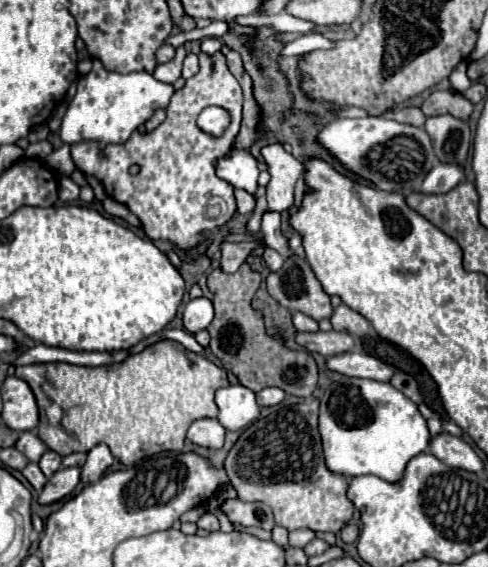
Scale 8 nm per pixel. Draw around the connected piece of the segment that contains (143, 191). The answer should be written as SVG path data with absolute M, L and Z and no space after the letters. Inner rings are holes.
M199 52L199 72L187 80L183 90L177 90L173 94L173 98L167 106L167 118L161 126L157 126L149 134L139 134L135 130L135 134L131 134L131 138L125 144L105 146L103 150L99 146L95 146L95 142L81 142L79 146L71 146L71 158L75 162L75 168L79 168L87 176L97 178L103 184L107 196L111 196L117 202L123 202L141 220L143 230L151 240L159 238L159 240L171 242L173 246L177 246L181 250L195 250L201 244L201 238L203 238L205 230L213 230L213 228L223 226L237 212L233 186L229 182L221 180L215 174L215 166L221 158L229 156L229 152L233 148L233 142L235 142L235 136L239 134L241 104L243 104L243 92L241 92L239 82L235 80L235 76L227 68L225 56L221 52L215 52L215 54ZM213 104L223 106L231 112L231 126L227 128L227 134L223 138L213 138L213 136L205 134L203 130L199 130L197 124L195 124L197 114L203 108L213 106ZM131 164L141 166L137 176L131 176L127 172L127 168ZM211 206L219 206L219 216L217 218L209 216Z

